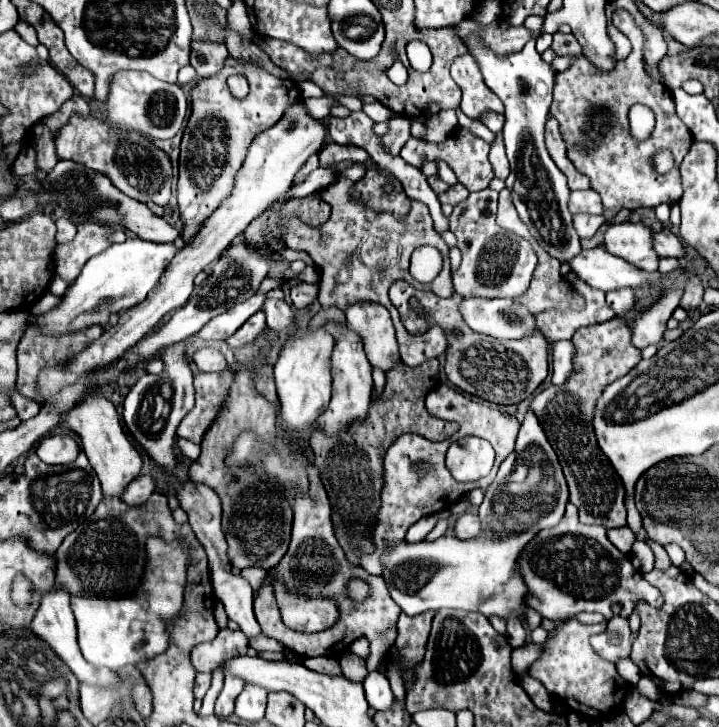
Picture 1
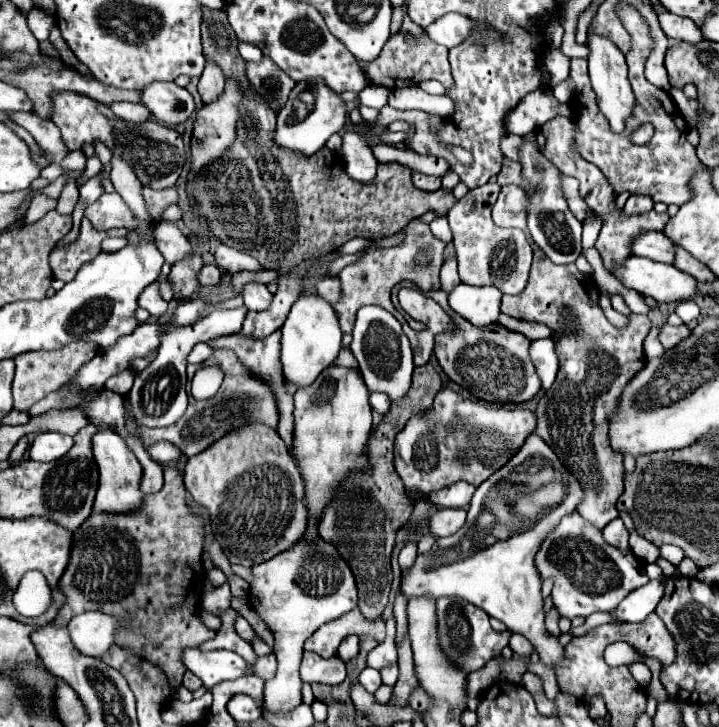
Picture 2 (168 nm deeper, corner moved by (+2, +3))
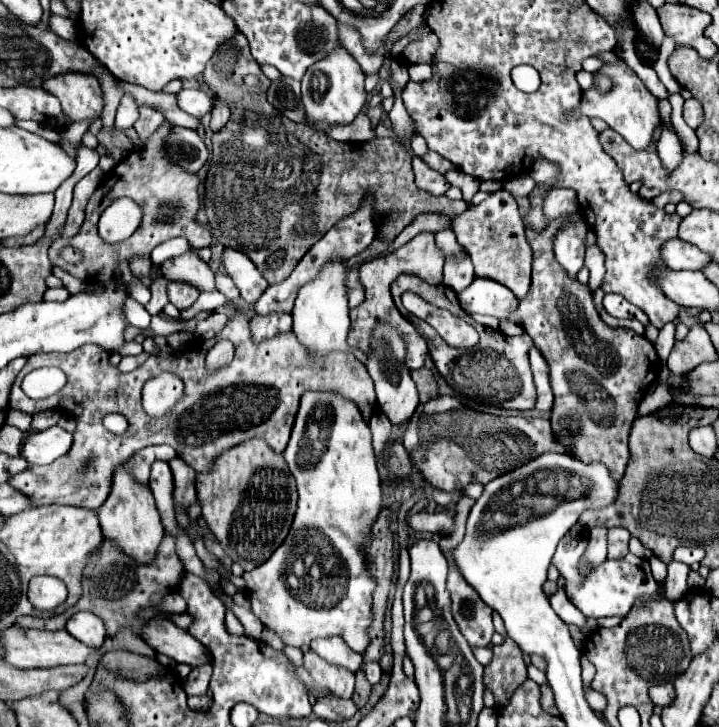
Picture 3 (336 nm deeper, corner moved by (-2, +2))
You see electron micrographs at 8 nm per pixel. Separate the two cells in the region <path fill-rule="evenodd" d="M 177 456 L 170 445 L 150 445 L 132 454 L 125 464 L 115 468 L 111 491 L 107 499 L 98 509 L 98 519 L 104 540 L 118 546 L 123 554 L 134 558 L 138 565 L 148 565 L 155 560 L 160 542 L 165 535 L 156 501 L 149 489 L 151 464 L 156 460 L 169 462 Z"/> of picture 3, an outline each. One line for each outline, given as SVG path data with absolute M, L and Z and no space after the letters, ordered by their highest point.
M150 445L132 454L132 457L125 461L124 468L127 468L127 471L134 477L135 481L141 484L148 484L151 464L156 460L169 462L176 456L175 449L170 445Z
M124 464L115 468L111 491L105 503L98 509L98 519L104 540L118 546L123 554L134 558L138 565L148 565L148 562L155 560L160 542L166 531L149 484L135 481L127 468L124 468Z

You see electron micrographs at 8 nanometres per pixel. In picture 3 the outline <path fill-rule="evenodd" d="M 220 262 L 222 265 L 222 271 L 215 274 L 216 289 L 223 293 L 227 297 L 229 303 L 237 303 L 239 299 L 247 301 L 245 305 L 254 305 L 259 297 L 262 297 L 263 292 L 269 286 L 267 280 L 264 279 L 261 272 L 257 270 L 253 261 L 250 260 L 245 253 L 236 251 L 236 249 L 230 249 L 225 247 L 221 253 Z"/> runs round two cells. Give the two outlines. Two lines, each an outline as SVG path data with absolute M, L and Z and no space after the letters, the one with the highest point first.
M225 247L221 253L222 271L231 277L240 291L240 299L247 301L245 305L254 305L269 286L253 261L245 253Z
M219 271L215 274L216 289L223 293L227 297L229 303L237 303L240 299L240 291L235 286L235 282L231 280L229 275L223 271Z

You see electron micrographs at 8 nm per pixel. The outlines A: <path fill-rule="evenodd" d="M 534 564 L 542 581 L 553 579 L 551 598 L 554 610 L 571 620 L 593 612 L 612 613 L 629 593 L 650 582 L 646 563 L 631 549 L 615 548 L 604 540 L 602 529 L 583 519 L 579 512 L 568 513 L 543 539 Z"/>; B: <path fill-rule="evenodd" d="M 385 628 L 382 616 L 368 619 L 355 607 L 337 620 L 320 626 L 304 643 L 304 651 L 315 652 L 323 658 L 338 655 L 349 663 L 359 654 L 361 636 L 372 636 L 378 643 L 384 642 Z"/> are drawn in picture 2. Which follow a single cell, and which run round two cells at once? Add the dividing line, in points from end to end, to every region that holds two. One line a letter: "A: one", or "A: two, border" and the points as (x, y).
A: one
B: two, border (359, 637), (356, 634), (346, 636), (338, 646), (338, 654)

